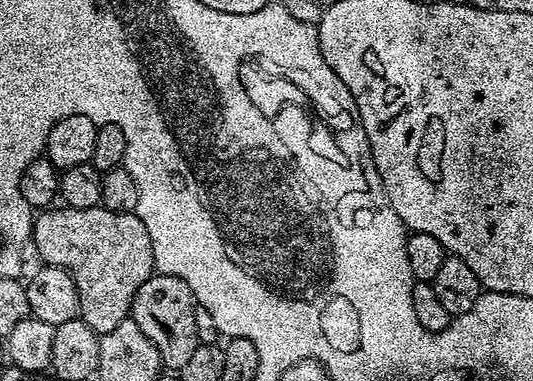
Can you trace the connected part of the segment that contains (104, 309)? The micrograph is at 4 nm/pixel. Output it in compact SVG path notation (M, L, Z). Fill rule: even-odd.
M49 207L35 214L32 222L31 248L36 248L39 259L46 265L57 265L71 273L78 287L80 304L79 320L85 321L98 335L114 331L118 323L129 320L134 295L146 279L154 276L156 264L154 251L150 243L150 231L135 213L119 213L103 207L95 209L70 209L67 207Z

